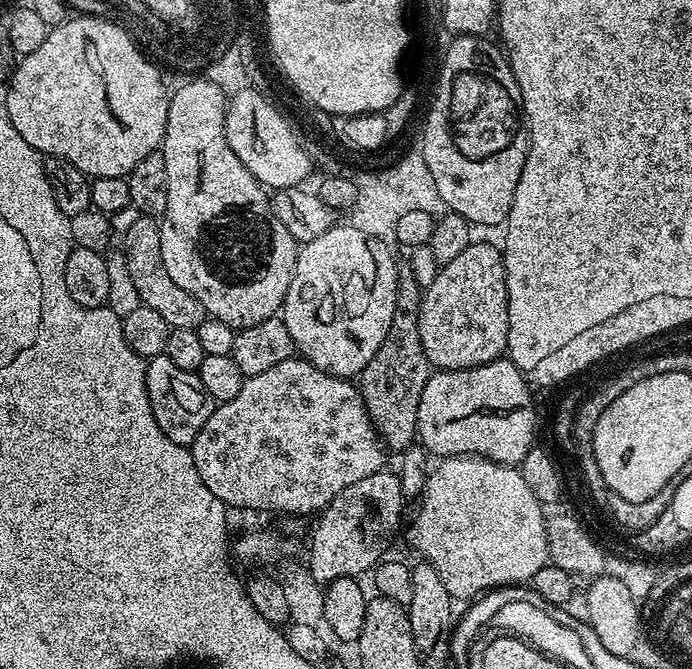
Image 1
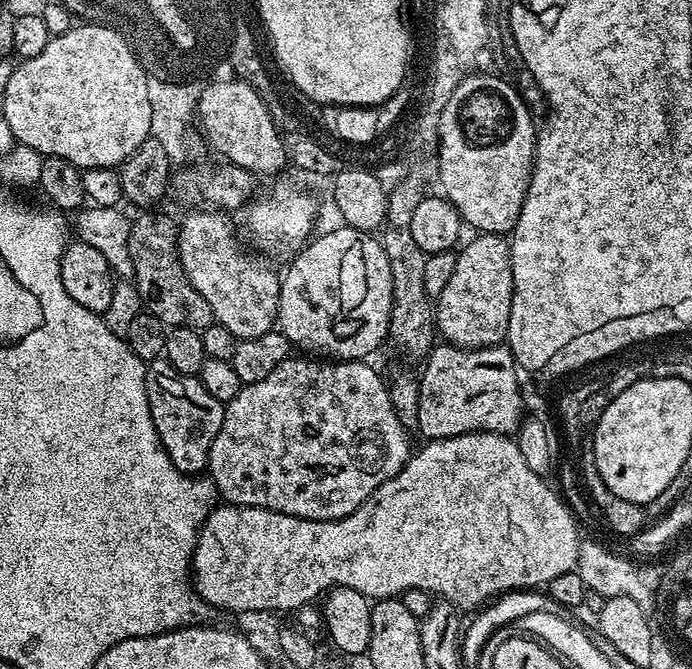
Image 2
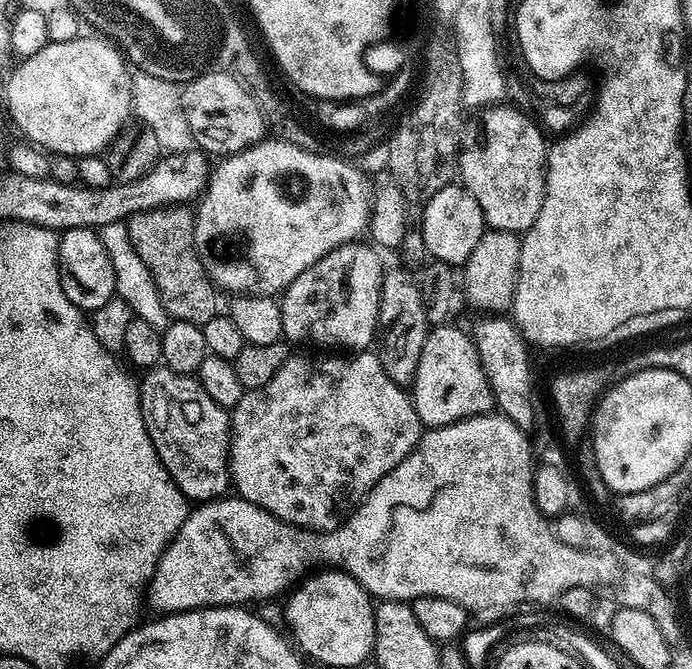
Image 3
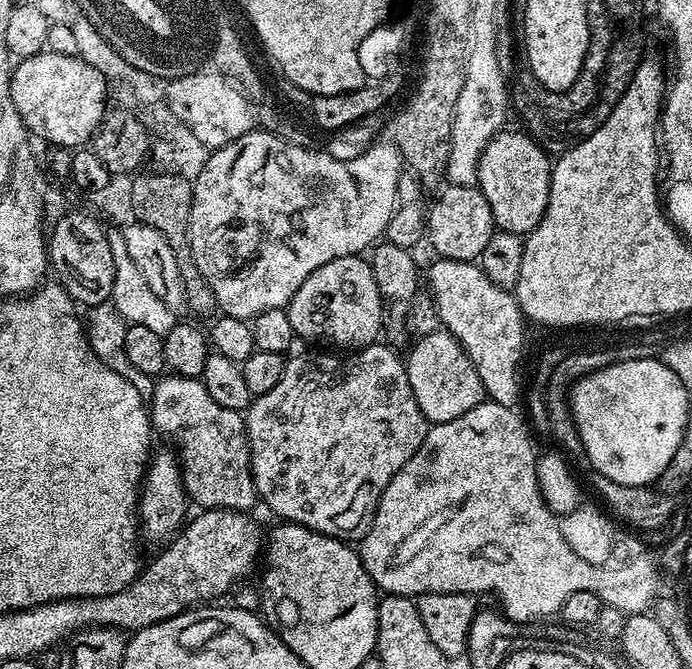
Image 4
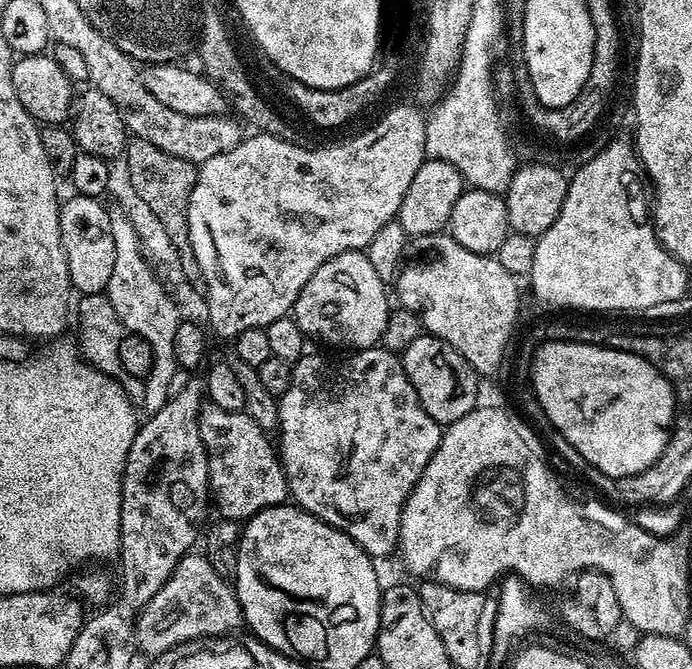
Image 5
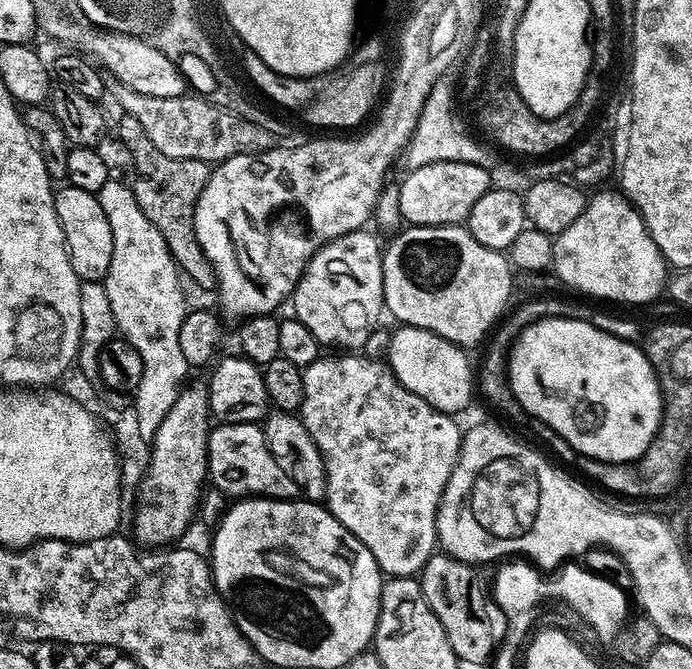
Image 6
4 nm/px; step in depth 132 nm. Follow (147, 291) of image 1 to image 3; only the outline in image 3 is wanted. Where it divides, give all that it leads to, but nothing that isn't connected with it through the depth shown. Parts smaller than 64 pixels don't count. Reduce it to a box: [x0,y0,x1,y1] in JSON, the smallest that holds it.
[126,206,218,326]

